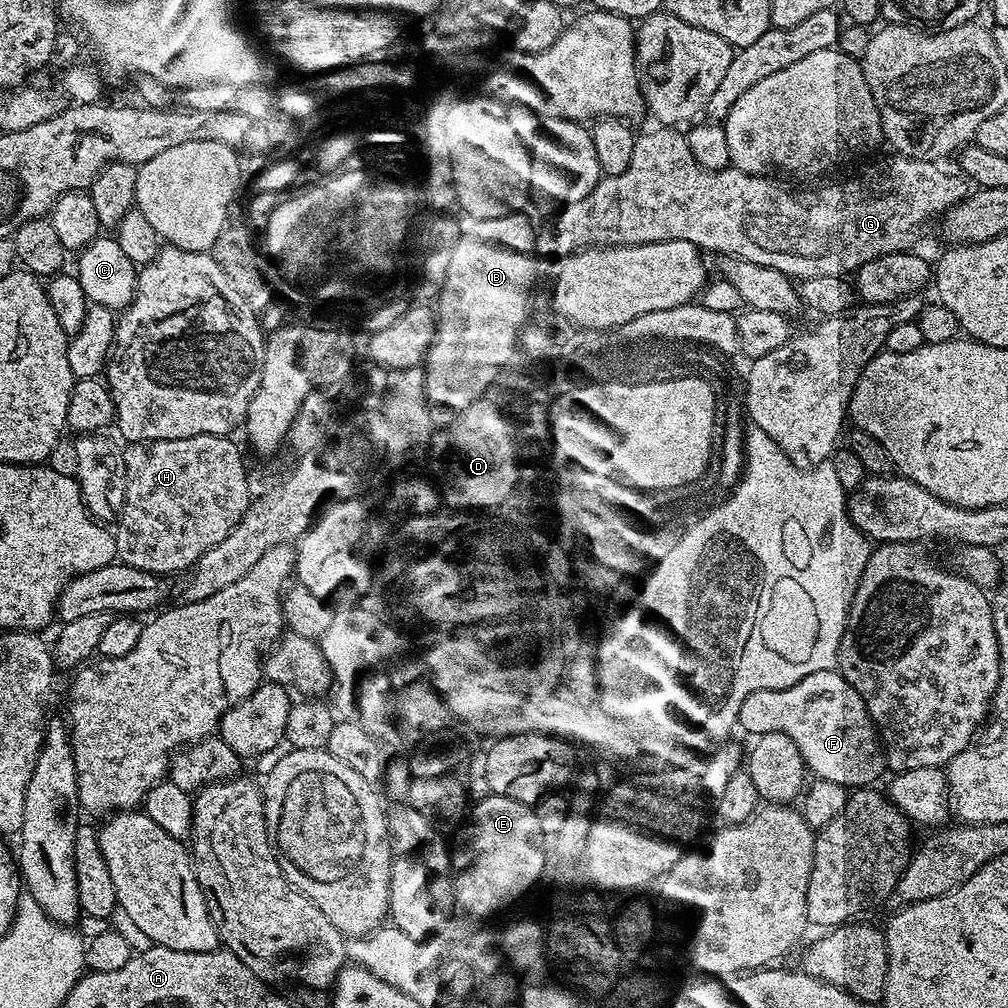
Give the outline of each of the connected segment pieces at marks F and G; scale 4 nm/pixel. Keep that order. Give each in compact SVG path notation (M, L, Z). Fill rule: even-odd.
M837 669L815 671L782 690L756 690L747 695L737 725L751 736L770 732L788 735L817 779L849 788L869 787L886 770L883 745L866 704Z
M656 126L653 129L653 132L643 133L641 131L637 135L634 142L634 154L630 157L630 166L626 166L626 170L622 174L614 174L613 176L601 175L598 186L594 186L594 190L590 190L590 194L586 194L586 198L582 198L578 202L570 202L563 205L557 211L560 213L553 220L546 221L542 226L539 225L536 234L536 252L541 257L544 255L563 258L572 256L575 252L583 250L583 248L617 248L618 246L634 246L635 244L653 244L663 240L689 240L694 242L697 248L705 253L711 254L711 252L716 252L715 254L720 256L737 256L746 262L758 262L758 266L777 268L782 270L782 274L786 274L789 278L795 278L797 281L803 282L810 278L852 274L855 273L857 268L861 268L863 264L870 262L874 258L885 256L891 252L903 252L911 249L915 245L912 243L916 240L916 231L927 220L934 219L933 221L935 221L937 218L943 217L946 209L953 208L966 195L966 189L964 189L965 181L959 175L956 175L957 177L947 176L940 169L941 165L939 163L930 160L911 160L909 156L899 154L889 155L889 160L884 160L877 168L870 169L861 180L844 180L841 184L828 184L825 188L816 188L813 192L796 193L792 188L783 188L776 181L776 178L746 174L742 170L731 166L717 172L706 170L702 166L698 166L698 162L688 145L687 135L683 131L680 132L680 130L672 126Z

